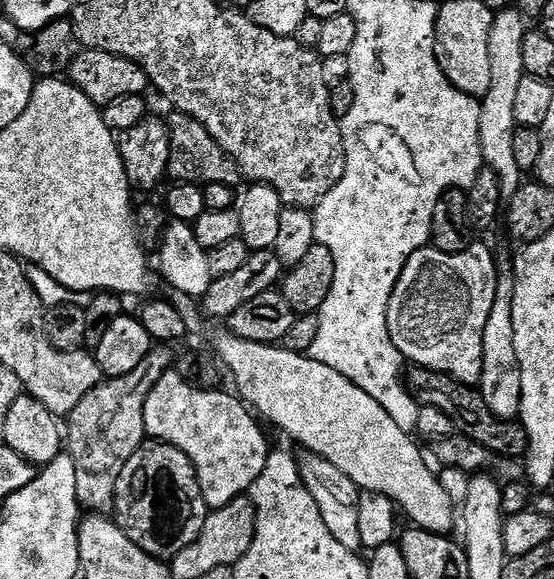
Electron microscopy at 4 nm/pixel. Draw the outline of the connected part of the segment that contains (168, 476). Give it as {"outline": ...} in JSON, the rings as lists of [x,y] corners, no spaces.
{"outline":[[[146,442],[126,462],[118,478],[114,519],[126,538],[157,560],[171,561],[204,529],[210,509],[202,498],[194,466],[182,450],[172,444]]]}

